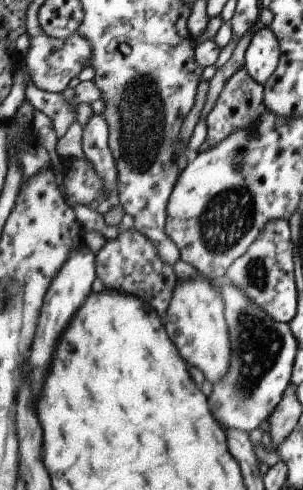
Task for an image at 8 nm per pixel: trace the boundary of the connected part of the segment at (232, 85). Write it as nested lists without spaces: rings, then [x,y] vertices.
[[[244,68],[237,70],[222,87],[222,91],[218,94],[216,104],[212,106],[212,110],[208,112],[206,121],[206,142],[208,146],[214,146],[218,144],[220,140],[224,140],[224,136],[230,136],[230,132],[236,132],[236,130],[244,130],[248,124],[252,124],[260,112],[265,110],[263,106],[263,86],[257,84],[248,76]]]

